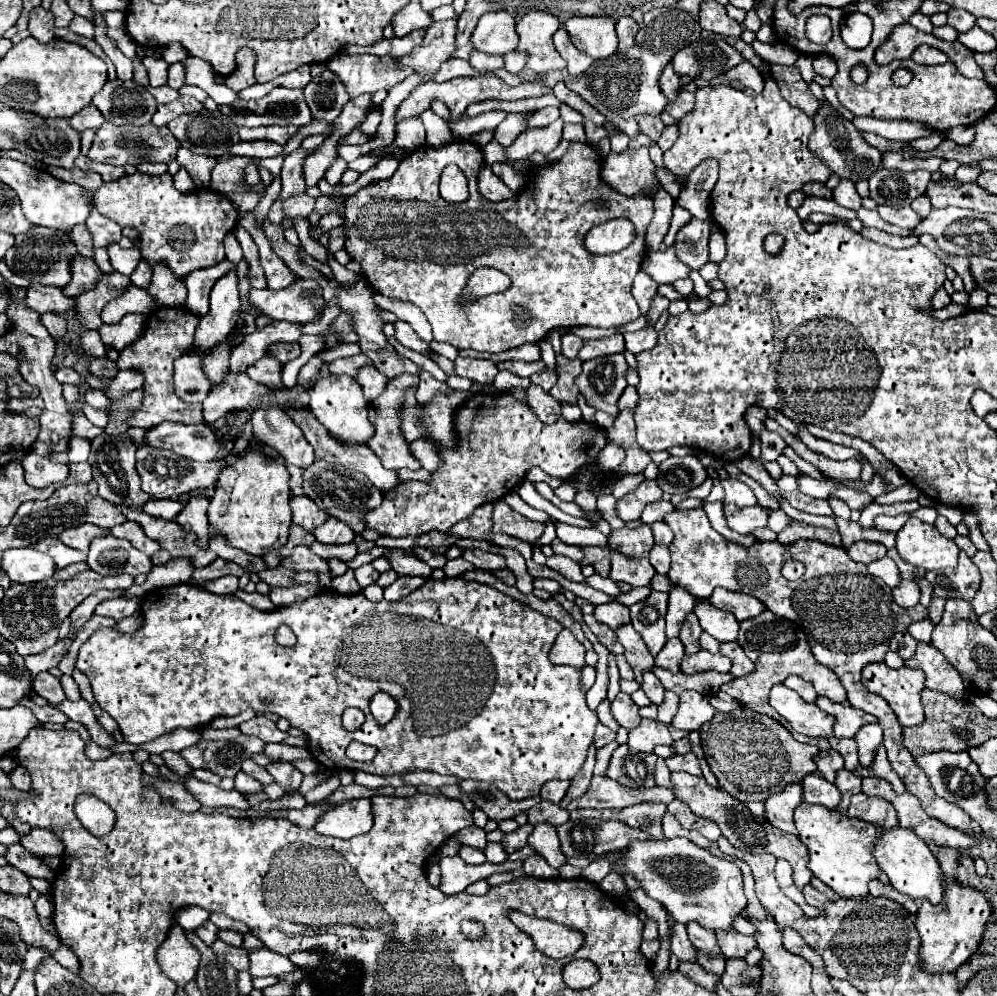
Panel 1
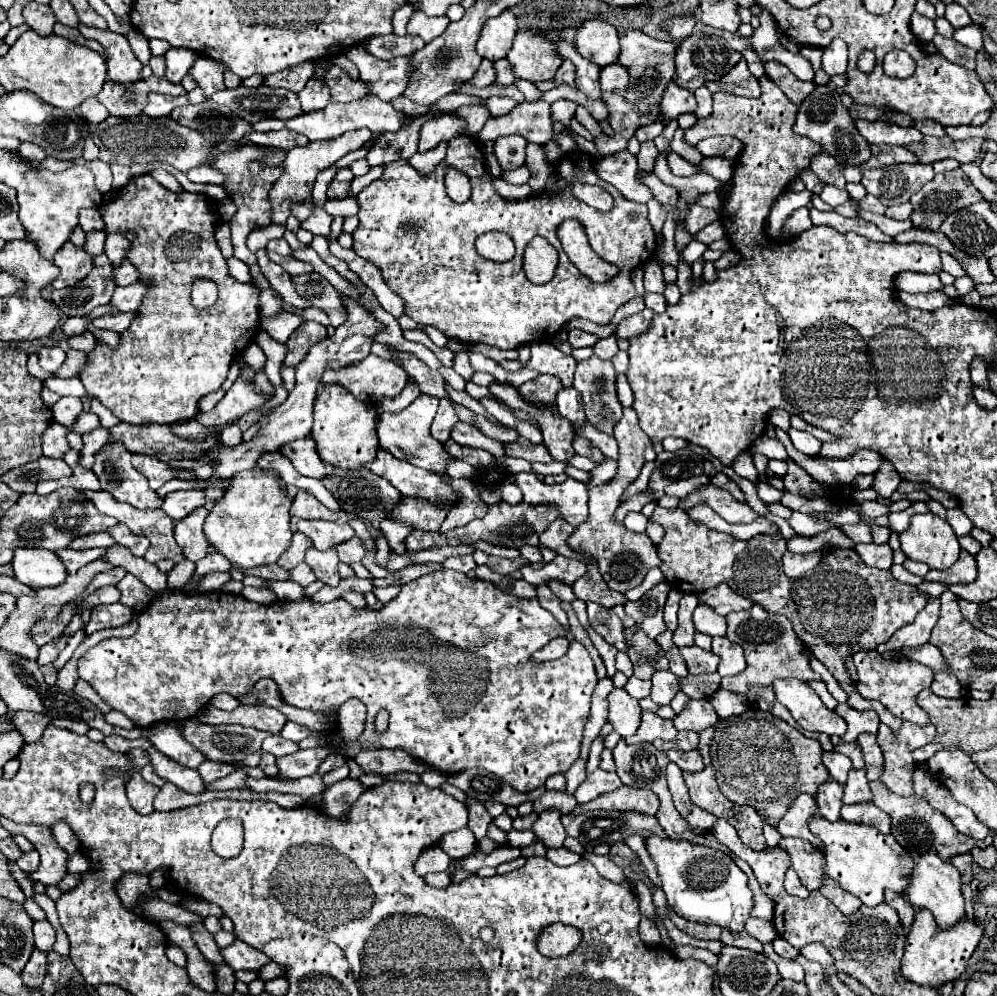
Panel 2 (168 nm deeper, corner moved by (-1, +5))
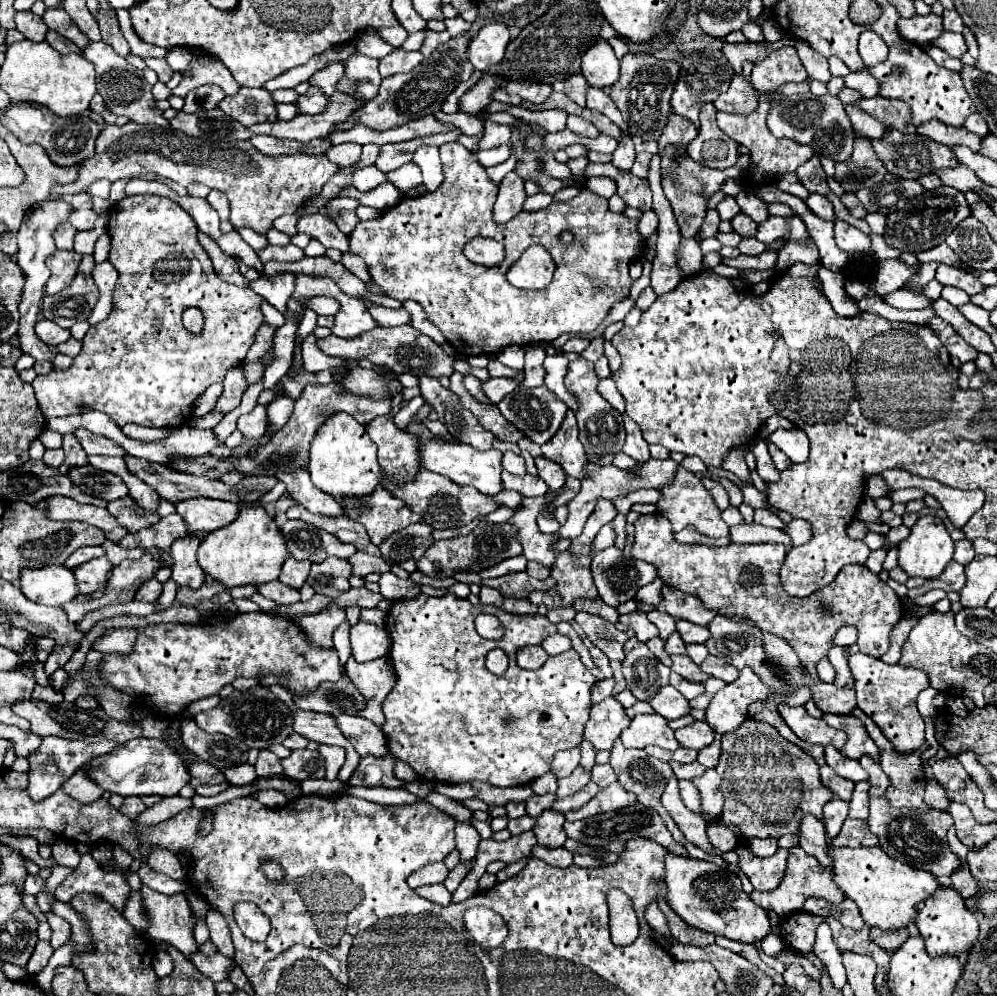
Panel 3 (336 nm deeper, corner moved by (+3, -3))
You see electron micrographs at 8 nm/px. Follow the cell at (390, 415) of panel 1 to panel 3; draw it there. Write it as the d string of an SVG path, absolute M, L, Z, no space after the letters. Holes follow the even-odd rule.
M423 406L419 410L419 414L417 414L417 422L409 424L409 428L407 428L407 432L417 434L421 438L421 444L423 444L421 450L419 450L419 454L421 454L421 466L427 468L427 470L431 470L431 472L437 472L437 474L443 474L443 476L451 478L459 486L475 486L479 492L489 494L489 496L501 492L501 488L503 488L501 486L503 484L501 482L501 470L503 470L503 466L501 466L501 452L495 450L495 448L479 452L479 450L475 450L475 448L471 448L467 444L449 446L449 444L433 440L431 432L423 426L423 421L428 418L430 410L429 406Z

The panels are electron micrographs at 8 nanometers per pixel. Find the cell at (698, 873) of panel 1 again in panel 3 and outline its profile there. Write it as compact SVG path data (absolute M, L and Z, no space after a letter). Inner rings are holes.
M667 854L665 864L667 864L669 906L689 926L699 928L703 932L711 932L715 936L725 936L729 940L745 942L745 944L763 940L769 934L771 922L767 912L749 900L735 872L721 868L713 862L685 858L677 854Z

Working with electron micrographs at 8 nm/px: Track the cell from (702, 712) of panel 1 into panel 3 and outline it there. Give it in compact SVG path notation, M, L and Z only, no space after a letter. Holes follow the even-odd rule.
M693 722L691 726L675 730L675 738L679 740L679 744L693 750L703 750L705 746L709 746L713 742L713 736L715 732L711 730L711 726L707 726L707 722Z

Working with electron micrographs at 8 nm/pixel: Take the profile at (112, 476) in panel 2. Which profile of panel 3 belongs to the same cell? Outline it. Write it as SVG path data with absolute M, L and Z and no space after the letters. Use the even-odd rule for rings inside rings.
M125 496L125 498L121 498L121 500L113 500L113 502L107 506L109 514L115 516L115 520L119 522L119 526L127 528L127 532L137 532L137 530L141 530L141 528L149 528L149 526L153 526L153 524L157 524L157 522L161 520L157 514L149 514L149 512L141 514L141 512L137 510L137 504L131 502L131 500L133 500L133 498Z

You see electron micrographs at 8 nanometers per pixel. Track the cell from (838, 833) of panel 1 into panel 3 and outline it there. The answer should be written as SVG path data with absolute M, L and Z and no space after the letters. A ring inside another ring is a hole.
M879 846L875 848L829 848L829 856L833 858L833 874L835 882L841 890L845 890L847 898L851 898L859 910L863 920L869 926L877 926L885 932L899 930L915 922L917 904L929 898L941 884L933 874L925 870L911 868L899 860L883 854Z

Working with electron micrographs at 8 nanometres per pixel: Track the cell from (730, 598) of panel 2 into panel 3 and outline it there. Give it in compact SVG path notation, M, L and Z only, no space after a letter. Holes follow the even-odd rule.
M665 584L661 588L661 596L663 596L663 600L657 606L649 606L649 604L643 604L637 600L637 612L649 612L649 610L657 608L657 610L671 614L673 618L683 618L683 620L689 620L699 626L709 626L709 622L717 614L715 610L705 608L699 602L699 598L693 598L691 594L683 594L681 590L675 590Z

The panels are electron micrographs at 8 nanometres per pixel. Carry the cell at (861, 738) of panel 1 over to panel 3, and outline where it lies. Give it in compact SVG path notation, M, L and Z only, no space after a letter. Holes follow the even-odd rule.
M863 756L859 762L861 762L863 770L867 770L867 774L869 774L869 782L871 782L869 794L875 796L875 798L883 798L887 788L889 788L889 784L891 784L887 774L881 770L881 766L871 756Z

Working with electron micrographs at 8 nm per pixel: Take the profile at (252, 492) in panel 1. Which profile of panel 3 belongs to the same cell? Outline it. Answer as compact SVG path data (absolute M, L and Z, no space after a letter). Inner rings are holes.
M245 504L239 518L231 526L213 530L205 536L197 552L197 562L209 578L221 582L225 588L235 588L277 580L287 554L285 538L281 536L281 530L273 518L261 506Z

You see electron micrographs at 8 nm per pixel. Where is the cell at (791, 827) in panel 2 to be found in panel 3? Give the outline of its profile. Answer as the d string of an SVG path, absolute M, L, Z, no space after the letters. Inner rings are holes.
M805 816L801 822L801 830L799 830L799 846L809 854L815 856L819 860L821 866L831 868L831 856L827 854L829 844L827 844L827 832L821 820L817 820L815 816Z

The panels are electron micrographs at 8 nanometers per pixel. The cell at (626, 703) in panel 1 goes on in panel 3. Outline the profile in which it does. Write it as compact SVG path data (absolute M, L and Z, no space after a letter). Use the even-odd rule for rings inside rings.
M611 696L591 708L589 722L585 724L583 738L589 740L595 750L611 750L619 734L629 726L625 708Z

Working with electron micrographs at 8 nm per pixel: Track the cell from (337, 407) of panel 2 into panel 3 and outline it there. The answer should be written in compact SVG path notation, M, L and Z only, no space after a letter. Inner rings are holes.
M345 412L331 416L315 434L311 442L311 458L307 466L313 484L329 496L367 496L381 484L381 466L377 462L377 446L359 424Z

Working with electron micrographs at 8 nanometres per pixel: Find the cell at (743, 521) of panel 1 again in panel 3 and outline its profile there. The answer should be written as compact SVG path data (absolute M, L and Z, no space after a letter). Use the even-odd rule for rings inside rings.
M679 466L677 474L675 474L675 482L671 486L659 488L659 492L661 492L661 500L655 504L657 512L663 514L665 518L669 518L673 532L679 532L679 530L691 526L693 530L699 530L699 534L711 536L711 538L723 538L729 534L729 526L721 520L719 508L715 506L713 498L709 496L709 492L703 488L701 480L693 472Z

